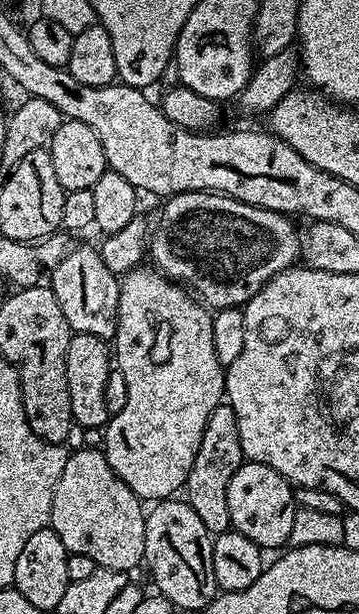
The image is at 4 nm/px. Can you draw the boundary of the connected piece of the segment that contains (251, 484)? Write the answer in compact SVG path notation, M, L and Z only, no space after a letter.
M244 461L240 469L232 473L232 481L228 481L230 526L248 537L248 541L252 541L257 547L285 548L290 541L295 510L294 487L289 479L276 473L276 469L263 463Z

